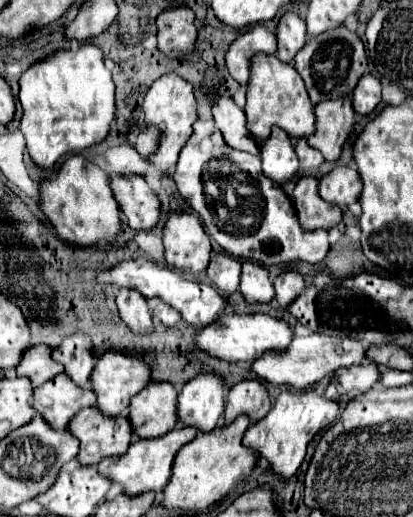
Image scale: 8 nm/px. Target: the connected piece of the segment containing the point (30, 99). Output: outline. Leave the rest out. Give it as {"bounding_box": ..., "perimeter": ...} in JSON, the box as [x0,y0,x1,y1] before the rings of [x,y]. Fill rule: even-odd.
{"bounding_box":[20,43,114,169],"perimeter":[[[84,43],[80,51],[60,51],[54,57],[32,65],[20,79],[20,103],[24,109],[20,131],[26,137],[28,153],[36,167],[52,169],[56,161],[70,155],[72,151],[88,149],[104,141],[110,133],[110,123],[114,121],[114,81],[110,71],[104,67],[102,51],[96,45]]]}

